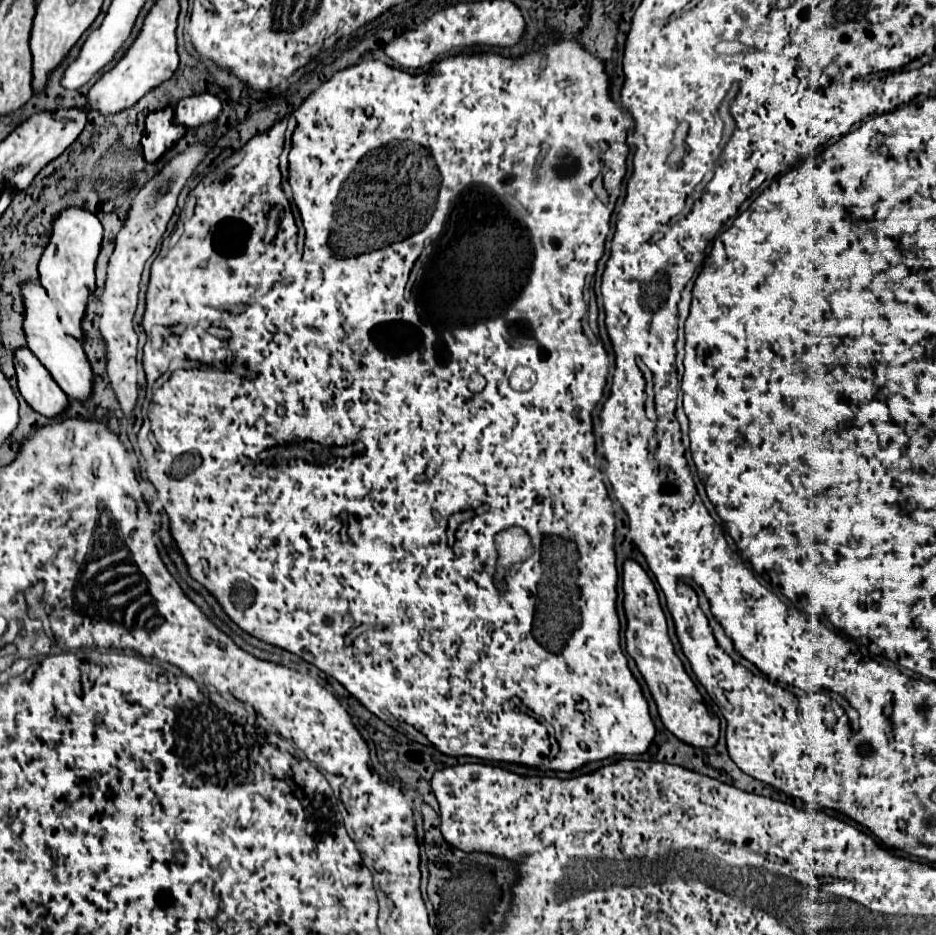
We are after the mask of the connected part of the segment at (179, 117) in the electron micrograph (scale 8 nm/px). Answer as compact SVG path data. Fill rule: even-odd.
M200 94L194 98L184 98L174 110L174 122L184 128L200 128L212 124L222 112L222 104L212 94Z

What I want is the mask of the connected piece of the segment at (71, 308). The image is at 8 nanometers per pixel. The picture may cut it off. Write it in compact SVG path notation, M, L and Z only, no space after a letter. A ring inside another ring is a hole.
M78 208L64 210L54 220L54 234L50 238L50 246L46 246L46 250L40 258L40 264L38 264L40 284L44 286L48 296L58 306L60 322L62 322L66 334L70 334L78 340L84 340L82 320L86 314L88 300L90 300L92 292L96 290L94 270L96 270L96 260L98 260L100 248L102 248L102 232L104 232L104 228L94 214L90 214L86 210L78 210Z

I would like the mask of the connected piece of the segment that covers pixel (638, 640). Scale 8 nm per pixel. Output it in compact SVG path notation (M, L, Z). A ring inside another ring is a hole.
M626 560L622 568L622 588L624 588L624 614L626 614L626 650L634 658L640 674L644 676L648 690L652 698L656 700L658 714L664 722L664 726L678 736L682 742L708 748L714 746L720 737L720 718L713 715L698 688L694 686L692 678L684 672L684 666L680 658L674 652L674 646L668 638L668 626L666 616L660 608L658 592L650 580L650 576L644 572L644 568L634 562Z

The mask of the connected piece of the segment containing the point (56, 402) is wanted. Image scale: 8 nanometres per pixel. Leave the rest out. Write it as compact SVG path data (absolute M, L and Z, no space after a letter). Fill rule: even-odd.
M28 348L16 350L16 378L22 398L36 414L58 418L68 408L68 396Z

